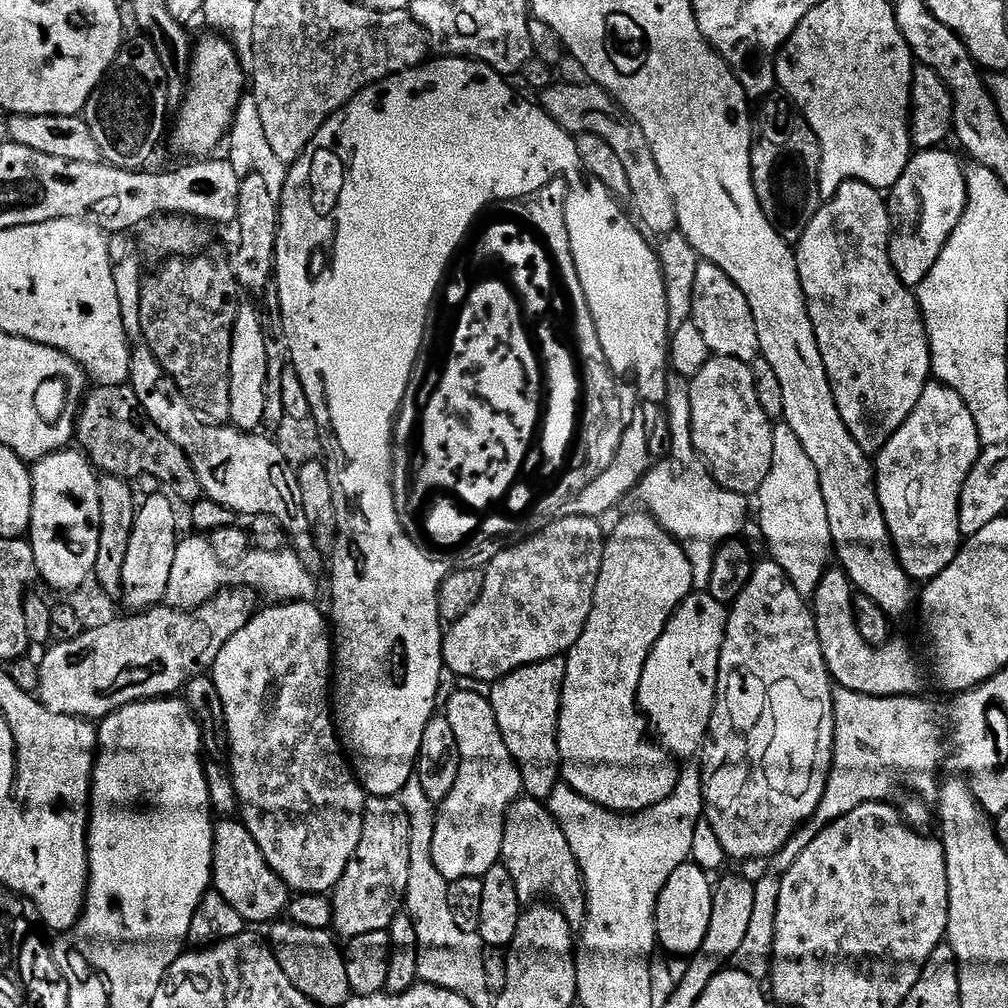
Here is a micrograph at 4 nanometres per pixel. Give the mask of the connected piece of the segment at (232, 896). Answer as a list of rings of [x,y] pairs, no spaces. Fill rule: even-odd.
[[[224,818],[216,824],[214,848],[212,854],[212,883],[214,891],[222,894],[238,914],[249,925],[271,925],[279,921],[288,911],[290,890],[274,870],[262,858],[262,850],[258,842],[246,830],[246,826],[236,818]]]

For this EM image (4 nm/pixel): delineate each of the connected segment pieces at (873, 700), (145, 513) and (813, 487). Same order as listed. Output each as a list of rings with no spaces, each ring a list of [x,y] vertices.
[[[839,686],[832,690],[832,715],[830,739],[834,742],[832,751],[832,769],[828,775],[828,781],[824,787],[824,793],[816,804],[816,810],[810,819],[796,829],[796,833],[780,848],[774,857],[774,863],[780,870],[787,870],[794,866],[798,854],[814,842],[814,838],[828,824],[834,823],[840,816],[844,816],[850,810],[854,810],[859,804],[867,804],[870,800],[881,802],[889,799],[892,792],[892,784],[905,784],[913,788],[913,793],[928,798],[937,791],[938,779],[936,771],[944,760],[944,728],[940,725],[940,716],[916,694],[906,696],[871,696],[870,694],[858,694],[854,690],[846,690]]]
[[[164,494],[151,496],[139,505],[134,530],[130,534],[130,546],[120,571],[120,588],[125,602],[132,607],[129,609],[147,610],[157,607],[164,599],[178,543],[175,507],[177,505]]]
[[[783,422],[777,423],[772,429],[774,434],[774,458],[770,466],[770,474],[766,474],[766,482],[762,482],[758,499],[760,499],[760,532],[768,543],[767,555],[786,570],[789,582],[806,598],[816,595],[818,582],[830,567],[834,556],[830,522],[826,514],[826,502],[822,498],[822,486],[818,482],[818,470],[814,470],[814,462],[802,450],[802,442],[798,442],[798,434],[790,430],[790,426]]]

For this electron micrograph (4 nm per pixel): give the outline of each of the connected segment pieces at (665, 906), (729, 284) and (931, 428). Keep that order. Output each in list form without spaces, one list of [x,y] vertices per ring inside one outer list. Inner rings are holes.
[[[691,862],[678,866],[670,874],[656,903],[656,939],[661,949],[683,958],[695,954],[709,929],[713,887],[709,873]]]
[[[700,262],[694,276],[693,310],[690,321],[698,326],[702,339],[706,342],[712,356],[725,356],[740,360],[744,364],[761,359],[758,342],[758,326],[754,326],[754,310],[742,290],[718,266]]]
[[[930,382],[922,390],[922,398],[918,398],[918,406],[914,406],[914,410],[906,418],[903,426],[892,435],[890,442],[886,442],[886,446],[875,457],[874,471],[876,473],[878,502],[882,506],[882,514],[886,518],[886,526],[892,535],[892,544],[896,548],[896,557],[900,559],[900,565],[904,567],[904,573],[908,575],[909,580],[913,582],[932,580],[956,556],[962,544],[962,533],[960,530],[960,495],[962,494],[962,486],[964,485],[964,479],[968,477],[970,470],[975,466],[976,459],[980,457],[981,451],[982,445],[978,438],[976,419],[974,418],[974,414],[970,414],[970,410],[966,406],[964,399],[953,388],[947,388],[945,384]]]

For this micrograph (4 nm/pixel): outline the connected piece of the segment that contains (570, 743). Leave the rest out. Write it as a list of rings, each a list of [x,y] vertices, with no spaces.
[[[647,511],[632,512],[629,516],[624,516],[616,524],[616,529],[607,533],[604,541],[604,553],[602,554],[602,570],[598,574],[598,586],[594,590],[594,602],[590,610],[590,618],[584,623],[582,634],[578,642],[566,654],[568,665],[564,675],[564,689],[560,695],[560,721],[558,722],[558,750],[560,751],[560,774],[563,783],[570,785],[574,790],[592,802],[608,808],[611,812],[644,812],[645,809],[665,800],[678,786],[681,765],[660,745],[655,739],[644,740],[644,735],[649,735],[650,729],[647,720],[644,719],[643,712],[640,711],[640,679],[642,670],[646,666],[646,658],[650,658],[650,650],[658,642],[662,630],[668,624],[668,620],[676,613],[676,608],[691,596],[694,589],[692,587],[692,569],[694,565],[684,552],[684,545],[679,540],[674,539],[655,518],[649,516]]]

